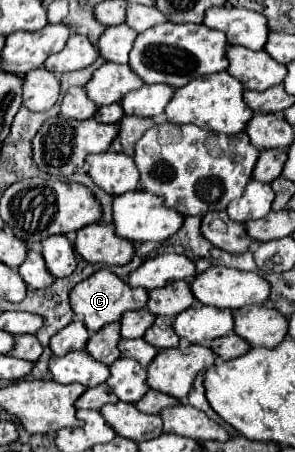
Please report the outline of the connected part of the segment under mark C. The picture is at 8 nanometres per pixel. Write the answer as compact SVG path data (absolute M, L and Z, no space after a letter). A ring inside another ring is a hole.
M101 268L95 274L91 274L85 282L79 282L71 290L69 300L71 300L73 312L83 318L87 330L89 332L97 332L105 324L119 320L123 316L123 312L145 308L145 302L149 300L149 292L147 290L141 290L141 288L129 288L129 284L123 282L119 276L115 276L107 268Z

